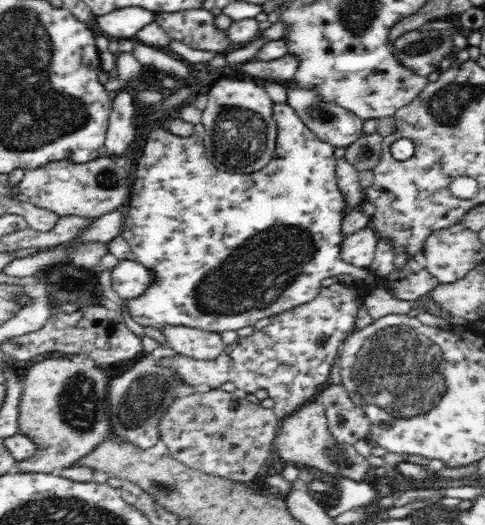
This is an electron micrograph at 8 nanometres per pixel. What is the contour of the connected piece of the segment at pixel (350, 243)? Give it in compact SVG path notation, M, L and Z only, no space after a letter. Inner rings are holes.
M371 226L364 228L341 242L339 257L346 263L356 267L368 267L374 260L374 250L378 238Z

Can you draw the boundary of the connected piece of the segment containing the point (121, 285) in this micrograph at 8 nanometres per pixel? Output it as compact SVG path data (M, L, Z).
M132 257L118 261L117 265L111 269L111 287L118 296L126 301L142 296L150 286L152 286L152 271Z

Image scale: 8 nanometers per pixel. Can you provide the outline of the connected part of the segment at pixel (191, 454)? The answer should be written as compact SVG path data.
M218 388L204 392L204 394L178 398L172 404L169 412L164 414L159 429L160 439L164 441L169 454L178 462L206 475L253 485L256 474L262 472L268 458L270 458L272 441L279 432L280 422L281 420L272 409L263 408L261 405L249 402L244 398L238 400L233 394Z

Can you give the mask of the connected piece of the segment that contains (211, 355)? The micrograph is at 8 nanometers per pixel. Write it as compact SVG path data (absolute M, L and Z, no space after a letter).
M170 324L164 325L161 331L166 339L165 346L195 360L214 360L226 348L220 333Z

